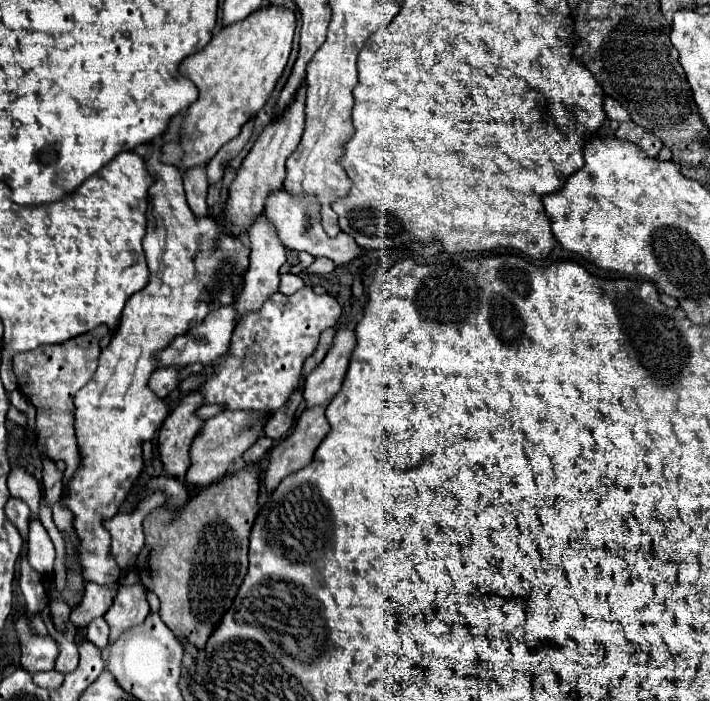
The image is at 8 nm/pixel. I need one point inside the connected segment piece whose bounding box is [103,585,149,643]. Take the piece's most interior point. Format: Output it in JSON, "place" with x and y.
{"place":[130,607]}

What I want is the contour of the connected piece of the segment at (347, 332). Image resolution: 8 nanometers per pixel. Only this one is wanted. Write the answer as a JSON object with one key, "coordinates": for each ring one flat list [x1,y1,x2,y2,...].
{"coordinates":[[341,325,335,333,335,341,329,353,325,355,321,365,317,365,305,379,303,397,309,407,327,403,339,393,355,343,355,329]]}

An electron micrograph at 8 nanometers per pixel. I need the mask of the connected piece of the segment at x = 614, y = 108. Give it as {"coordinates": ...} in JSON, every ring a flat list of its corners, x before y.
{"coordinates":[[607,97,605,99,605,113,607,113,607,117,609,119,615,119,615,121,619,121,619,123,623,123,623,121,629,121,631,117,629,117,629,113,617,103,617,101,613,101,611,97]]}

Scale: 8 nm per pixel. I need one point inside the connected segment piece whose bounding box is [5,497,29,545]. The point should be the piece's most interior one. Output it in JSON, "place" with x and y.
{"place":[17,510]}

